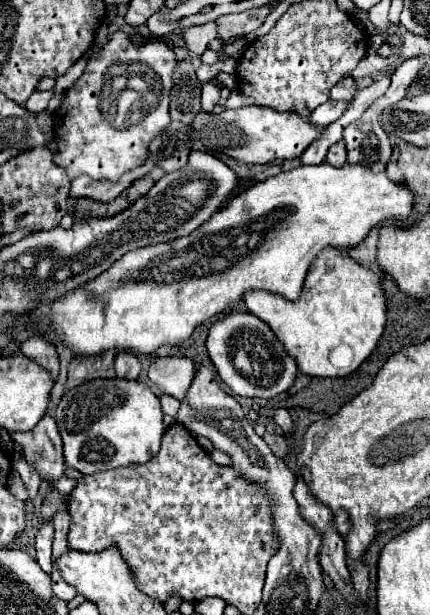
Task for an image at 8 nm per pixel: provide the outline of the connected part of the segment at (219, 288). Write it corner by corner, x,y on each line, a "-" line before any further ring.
326,162
320,166
300,166
238,192
190,236
124,254
124,258
116,260
112,268
102,272
98,278
78,286
54,302
42,304
32,310
30,316
42,330
40,334
48,340
52,338
46,334
46,328
52,326
60,340
72,348
74,356
100,354
108,348
152,354
162,344
182,344
188,340
198,324
204,324
208,318
236,306
244,298
246,290
266,290
282,294
288,300
298,298
310,262
324,246
330,244
338,250
350,248
362,242
376,224
386,224
392,218
406,218
410,210
412,194
398,182
388,180
386,172
372,174
366,164
344,164
342,168
332,168

